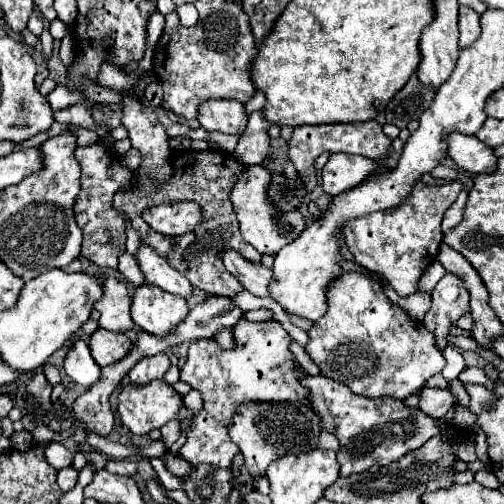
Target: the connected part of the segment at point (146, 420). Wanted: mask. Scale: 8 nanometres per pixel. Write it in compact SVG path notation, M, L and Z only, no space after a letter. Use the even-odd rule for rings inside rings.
M158 379L150 385L126 385L118 395L118 413L134 435L146 435L176 419L184 399L172 385Z

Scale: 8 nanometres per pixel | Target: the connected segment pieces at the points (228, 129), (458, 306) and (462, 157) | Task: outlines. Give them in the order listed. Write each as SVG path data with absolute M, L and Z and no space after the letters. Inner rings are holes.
M220 99L220 101L206 101L200 107L198 121L206 131L220 131L240 137L246 131L248 115L240 101Z
M446 273L432 291L432 309L424 317L424 325L436 335L436 345L445 349L448 345L446 333L454 323L468 313L470 293L466 293L462 279Z
M452 133L448 139L448 155L460 169L472 175L494 173L494 169L498 169L498 157L494 155L494 149L482 145L482 141L472 135Z

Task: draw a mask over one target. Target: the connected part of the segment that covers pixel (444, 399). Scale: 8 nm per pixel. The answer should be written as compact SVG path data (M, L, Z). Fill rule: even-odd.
M422 389L418 407L448 407L456 403L458 401L450 389Z

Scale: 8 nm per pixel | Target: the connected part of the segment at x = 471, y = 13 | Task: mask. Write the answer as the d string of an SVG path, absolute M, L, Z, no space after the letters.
M460 5L458 27L460 27L460 47L472 45L478 39L478 33L482 33L480 31L480 15L474 9Z

